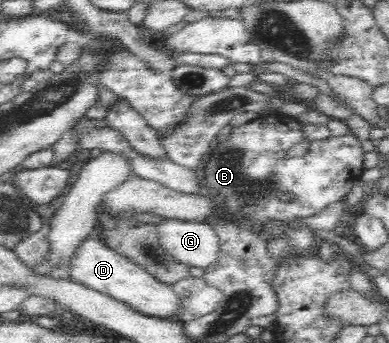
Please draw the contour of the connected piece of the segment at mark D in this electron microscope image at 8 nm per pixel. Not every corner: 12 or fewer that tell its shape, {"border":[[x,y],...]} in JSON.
{"border":[[85,238],[70,280],[149,317],[175,320],[179,300],[141,266]]}

